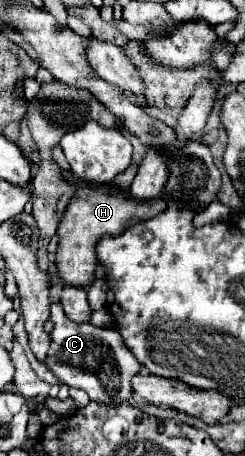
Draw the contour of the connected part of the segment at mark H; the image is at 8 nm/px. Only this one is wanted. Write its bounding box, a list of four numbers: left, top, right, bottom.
[56,187,166,287]

